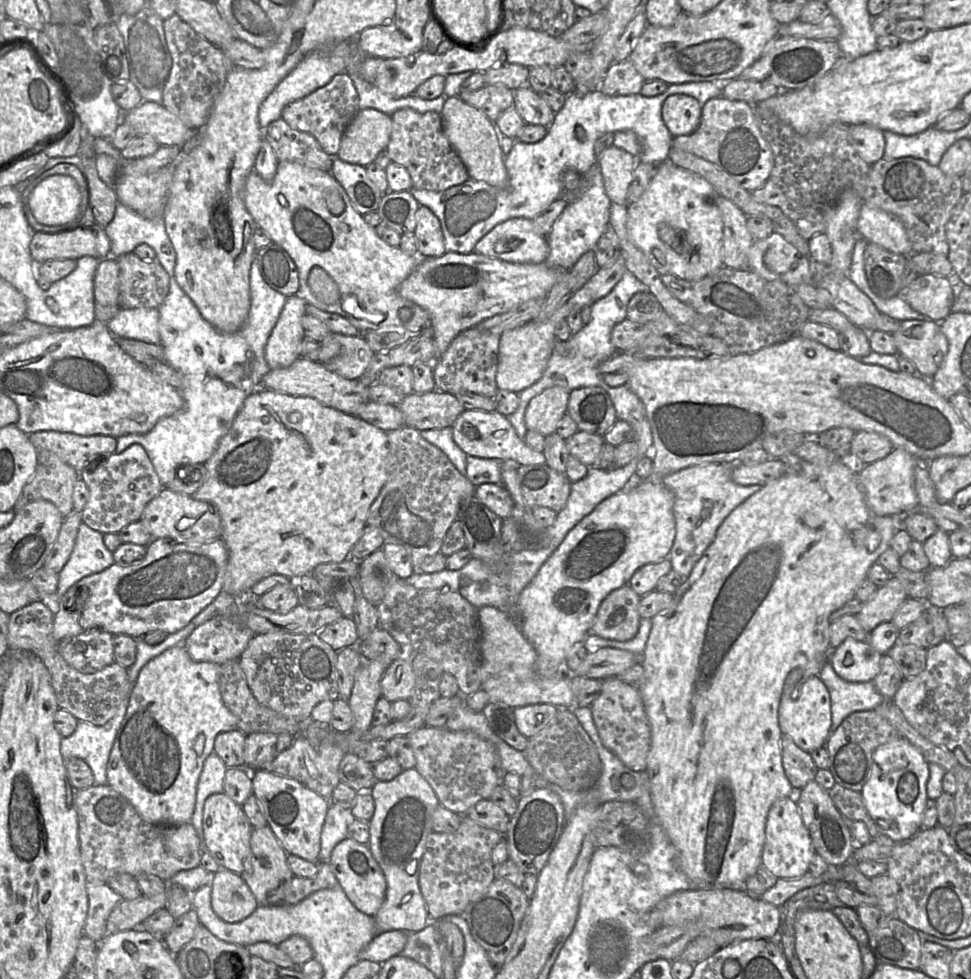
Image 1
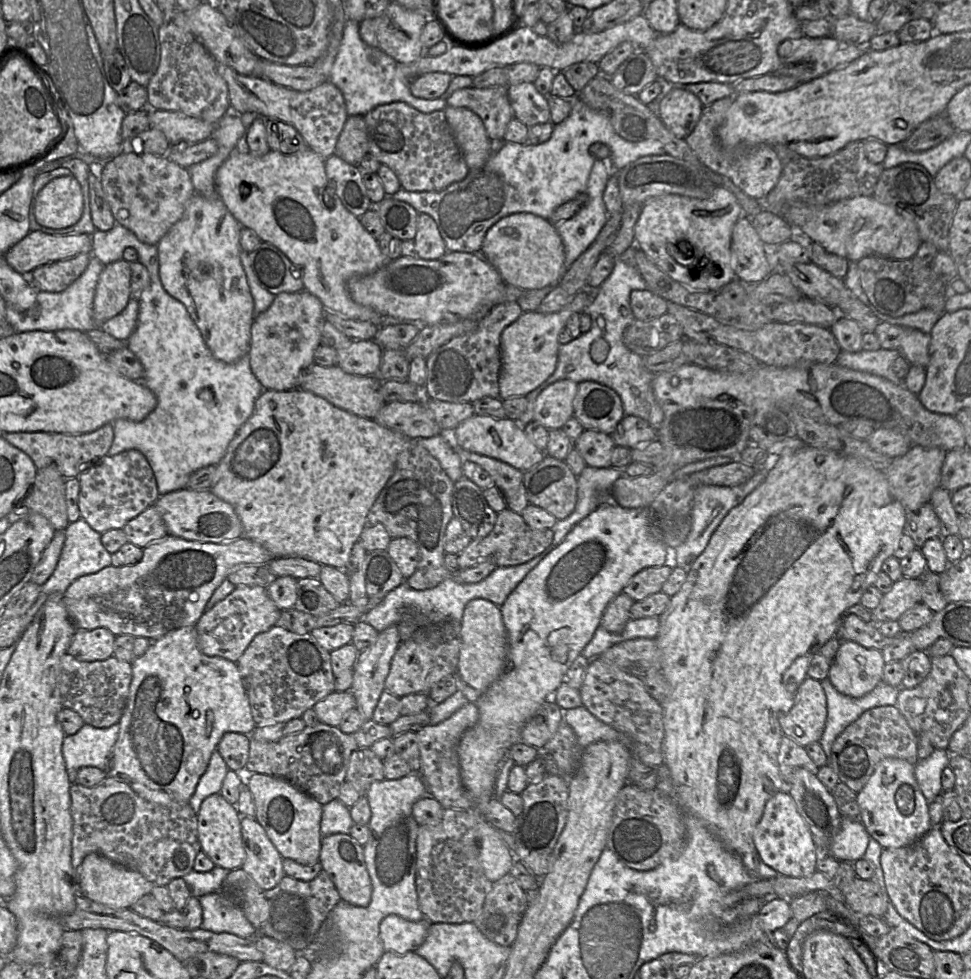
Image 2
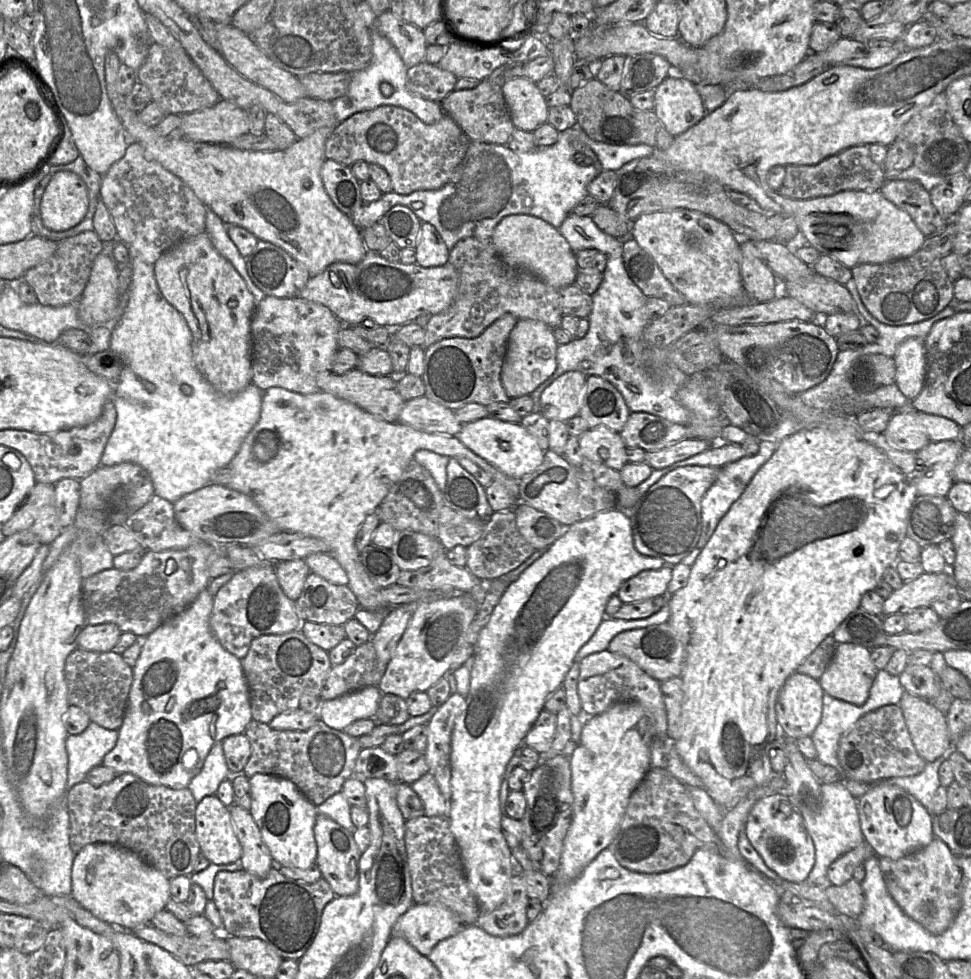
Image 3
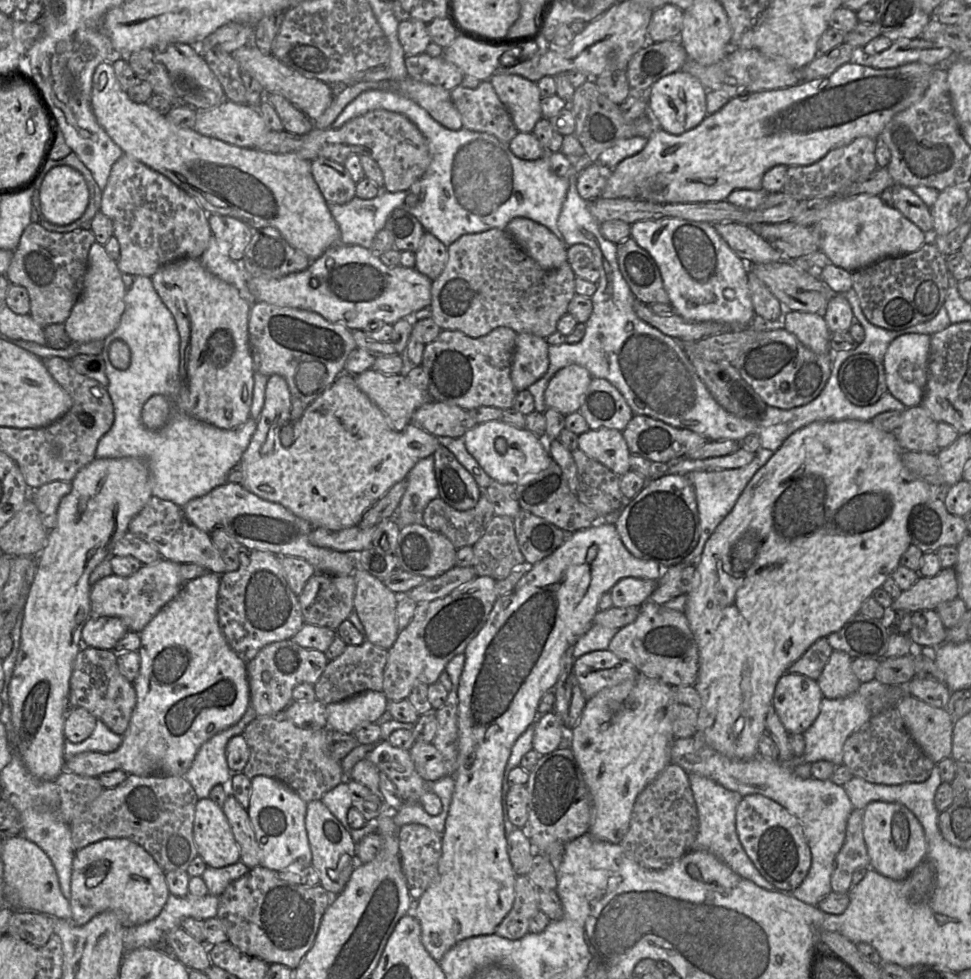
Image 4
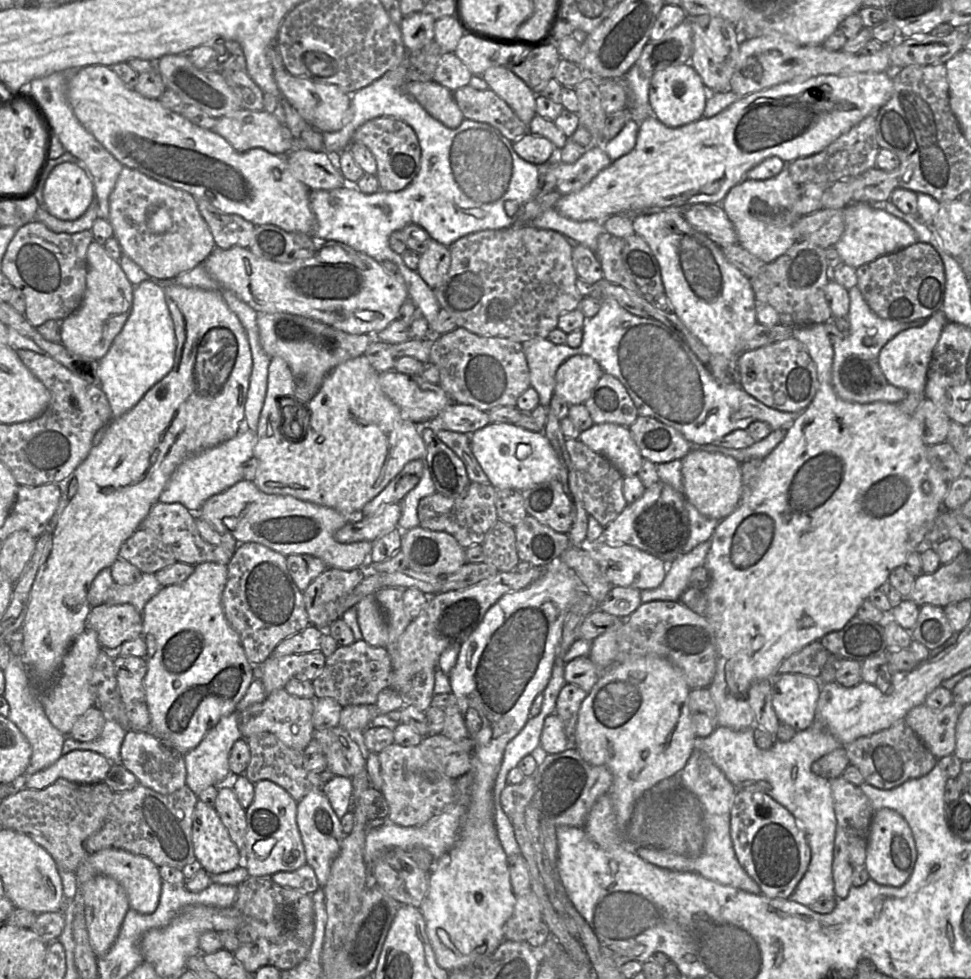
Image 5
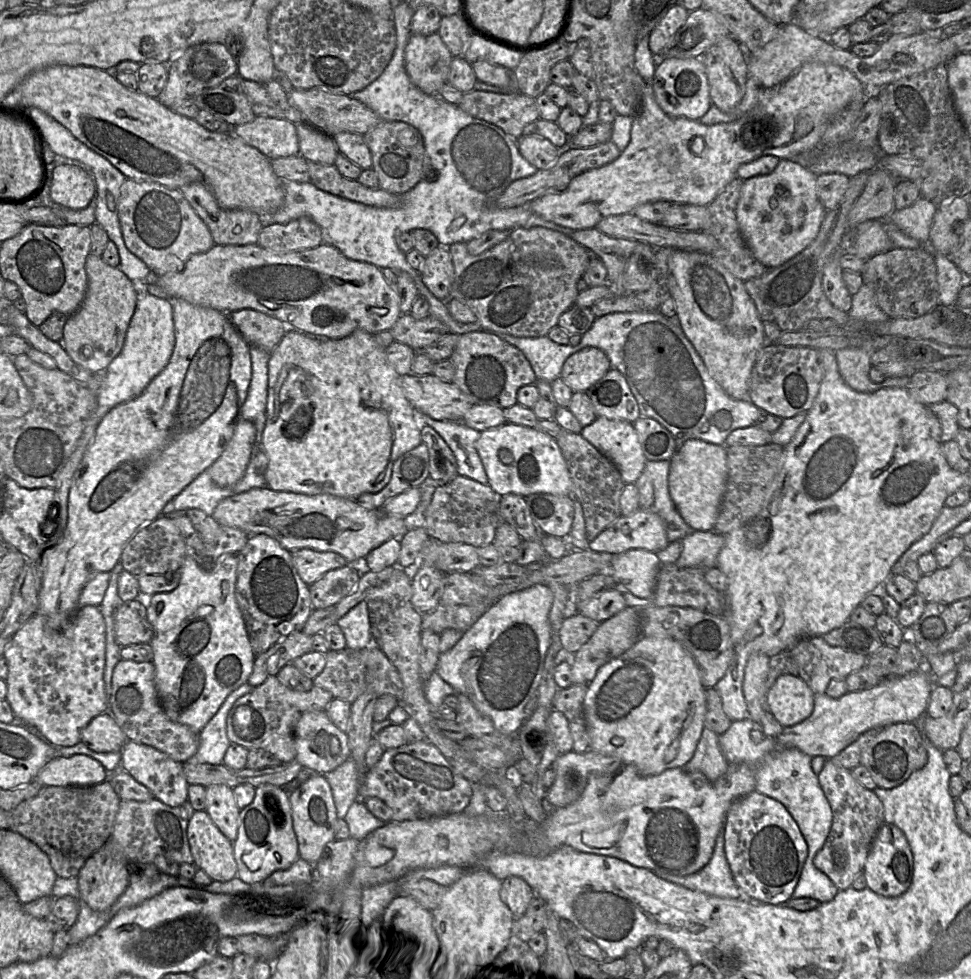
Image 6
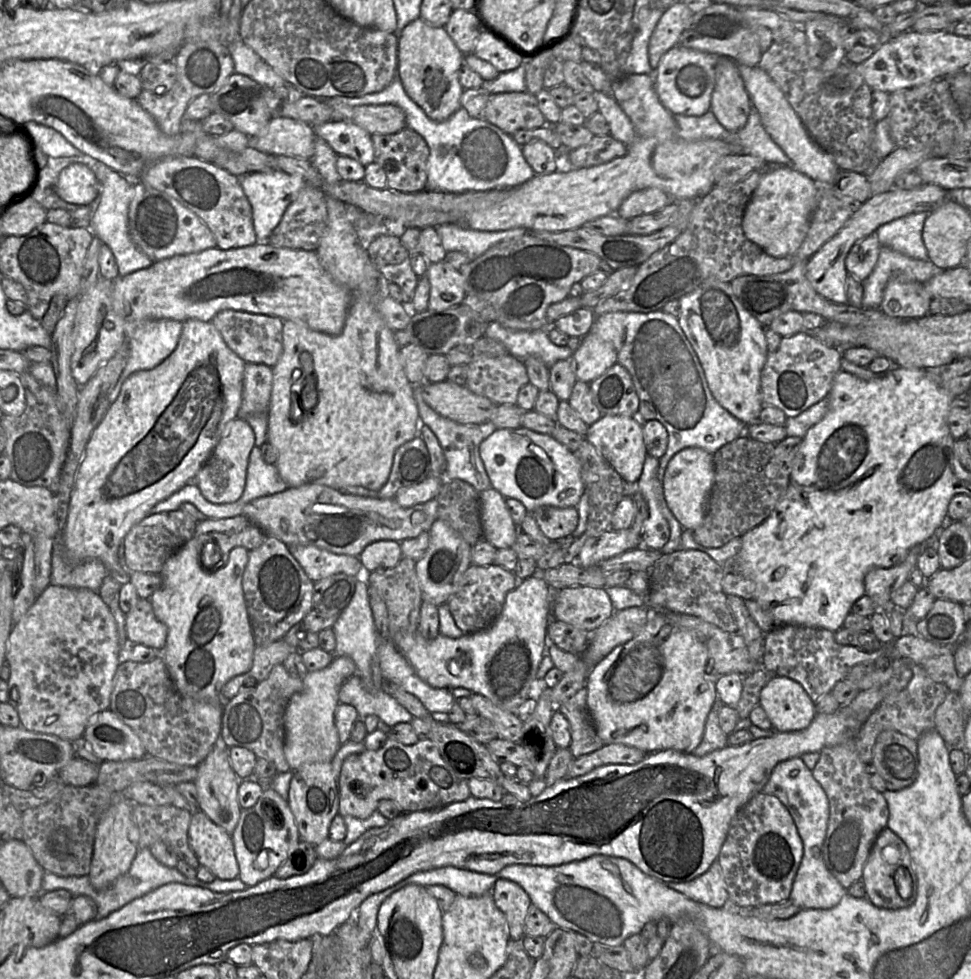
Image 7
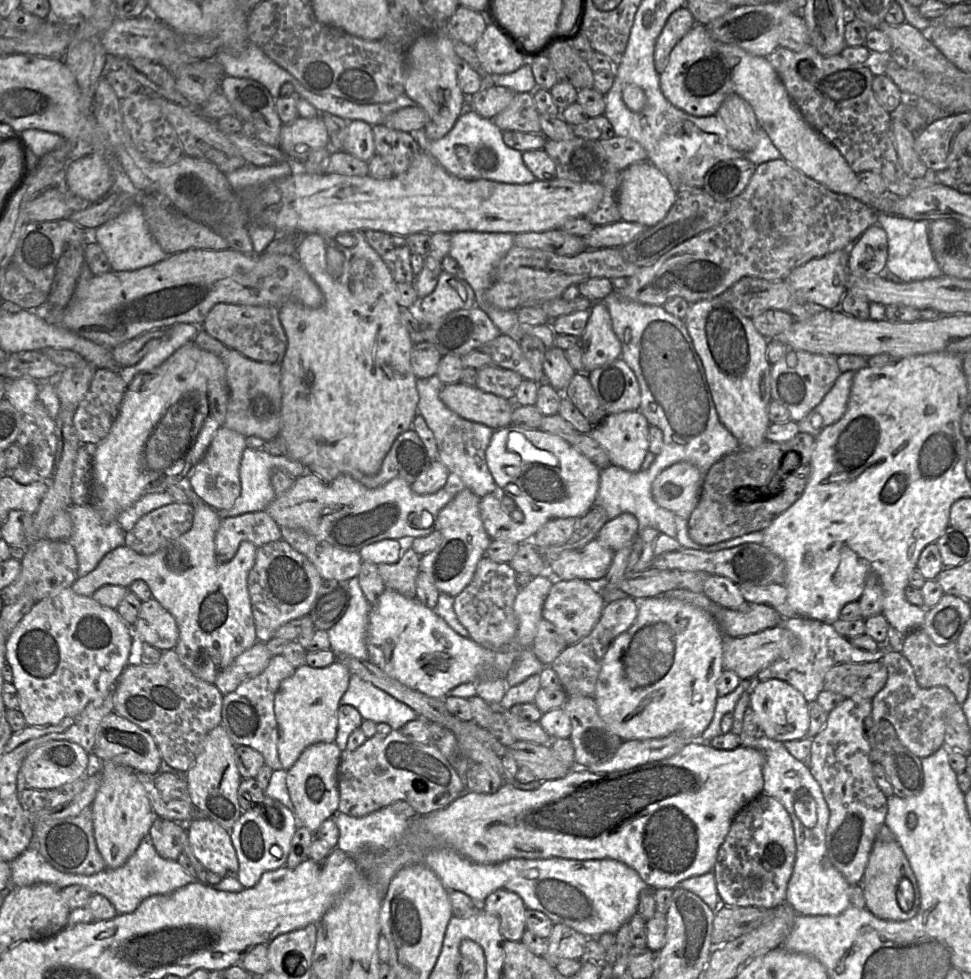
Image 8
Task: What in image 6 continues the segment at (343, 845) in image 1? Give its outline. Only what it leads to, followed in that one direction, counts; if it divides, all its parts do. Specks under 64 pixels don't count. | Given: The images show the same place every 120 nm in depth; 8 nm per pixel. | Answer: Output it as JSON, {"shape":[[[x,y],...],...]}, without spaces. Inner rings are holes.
{"shape":[[[313,773],[306,781],[289,793],[292,808],[293,829],[297,837],[299,857],[316,866],[324,848],[335,840],[338,820],[332,790],[325,775]]]}

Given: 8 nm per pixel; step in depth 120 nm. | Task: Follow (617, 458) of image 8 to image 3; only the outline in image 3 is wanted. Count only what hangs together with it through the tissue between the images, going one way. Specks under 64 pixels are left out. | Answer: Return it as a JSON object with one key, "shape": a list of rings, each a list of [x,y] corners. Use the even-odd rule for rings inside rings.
{"shape":[[[588,429],[578,437],[582,456],[621,471],[627,463],[626,446],[618,432]]]}

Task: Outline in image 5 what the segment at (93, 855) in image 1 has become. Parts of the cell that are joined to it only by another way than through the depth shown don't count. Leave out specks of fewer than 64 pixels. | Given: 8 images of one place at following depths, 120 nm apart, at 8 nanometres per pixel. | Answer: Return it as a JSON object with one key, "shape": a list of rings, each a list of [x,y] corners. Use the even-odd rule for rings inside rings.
{"shape":[[[142,784],[130,790],[114,792],[103,826],[85,840],[84,847],[89,854],[106,848],[122,849],[145,856],[158,867],[169,865],[181,870],[195,860],[192,822],[197,801],[197,795],[187,785],[171,794],[158,793]]]}

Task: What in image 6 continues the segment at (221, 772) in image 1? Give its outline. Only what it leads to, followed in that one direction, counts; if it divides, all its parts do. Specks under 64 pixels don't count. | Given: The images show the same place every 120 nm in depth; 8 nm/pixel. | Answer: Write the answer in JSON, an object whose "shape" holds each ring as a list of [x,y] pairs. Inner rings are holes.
{"shape":[[[244,683],[228,695],[217,713],[200,732],[198,750],[186,762],[192,764],[223,763],[225,753],[231,744],[227,737],[228,713],[240,697],[251,692],[254,688],[250,684]]]}

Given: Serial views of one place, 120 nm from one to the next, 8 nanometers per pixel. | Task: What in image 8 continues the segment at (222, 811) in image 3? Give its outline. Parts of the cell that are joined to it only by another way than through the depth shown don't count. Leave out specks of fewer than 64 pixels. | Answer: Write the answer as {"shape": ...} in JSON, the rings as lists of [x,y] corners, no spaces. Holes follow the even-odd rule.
{"shape":[[[198,816],[188,824],[188,839],[195,857],[208,871],[222,879],[237,878],[239,863],[229,830]]]}

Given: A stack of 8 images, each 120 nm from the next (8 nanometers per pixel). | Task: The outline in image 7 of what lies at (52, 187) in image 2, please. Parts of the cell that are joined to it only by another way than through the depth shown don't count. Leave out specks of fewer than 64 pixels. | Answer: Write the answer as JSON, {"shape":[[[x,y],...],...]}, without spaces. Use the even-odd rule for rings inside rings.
{"shape":[[[72,163],[59,173],[55,191],[65,202],[95,205],[100,195],[100,182],[90,166]]]}

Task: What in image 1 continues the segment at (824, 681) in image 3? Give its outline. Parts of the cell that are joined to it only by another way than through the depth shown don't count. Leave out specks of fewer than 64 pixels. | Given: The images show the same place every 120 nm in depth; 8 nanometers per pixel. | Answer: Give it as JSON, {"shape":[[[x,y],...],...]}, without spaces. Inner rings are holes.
{"shape":[[[847,638],[830,651],[829,663],[845,681],[869,682],[880,672],[881,657],[868,642]]]}

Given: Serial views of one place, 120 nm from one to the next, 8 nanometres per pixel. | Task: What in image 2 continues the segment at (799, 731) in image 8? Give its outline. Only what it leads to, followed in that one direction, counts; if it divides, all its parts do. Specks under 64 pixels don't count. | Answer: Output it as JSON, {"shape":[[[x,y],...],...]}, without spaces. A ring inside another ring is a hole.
{"shape":[[[806,677],[793,707],[779,715],[783,735],[802,747],[818,742],[827,720],[827,698],[820,681]]]}

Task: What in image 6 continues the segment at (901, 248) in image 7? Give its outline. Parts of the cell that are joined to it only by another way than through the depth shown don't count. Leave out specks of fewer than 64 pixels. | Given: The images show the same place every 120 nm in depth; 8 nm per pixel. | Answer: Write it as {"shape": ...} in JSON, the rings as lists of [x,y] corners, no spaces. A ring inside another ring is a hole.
{"shape":[[[920,197],[912,205],[894,210],[885,221],[885,225],[892,223],[909,237],[921,243],[928,242],[929,231],[938,206],[933,202]]]}

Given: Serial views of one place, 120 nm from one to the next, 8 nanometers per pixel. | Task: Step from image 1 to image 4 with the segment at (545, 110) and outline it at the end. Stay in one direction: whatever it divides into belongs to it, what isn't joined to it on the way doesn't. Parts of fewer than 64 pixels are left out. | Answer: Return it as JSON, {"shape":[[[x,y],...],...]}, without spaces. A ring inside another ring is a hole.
{"shape":[[[494,74],[490,80],[519,132],[532,132],[543,117],[537,83],[515,74]]]}

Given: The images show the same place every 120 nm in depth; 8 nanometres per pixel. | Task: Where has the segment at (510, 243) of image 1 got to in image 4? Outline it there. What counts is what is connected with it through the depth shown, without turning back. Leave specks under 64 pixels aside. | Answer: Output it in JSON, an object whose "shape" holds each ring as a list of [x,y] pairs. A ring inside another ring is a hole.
{"shape":[[[516,217],[507,224],[505,231],[543,269],[557,269],[567,261],[566,244],[538,222]]]}

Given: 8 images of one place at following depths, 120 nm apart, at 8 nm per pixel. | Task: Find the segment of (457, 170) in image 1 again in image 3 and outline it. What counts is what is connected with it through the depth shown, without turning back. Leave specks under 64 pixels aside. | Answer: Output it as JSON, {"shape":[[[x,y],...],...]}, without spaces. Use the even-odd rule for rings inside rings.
{"shape":[[[383,105],[355,113],[338,124],[326,140],[325,158],[349,167],[358,160],[377,164],[388,173],[392,190],[407,195],[447,184],[465,157],[470,142],[447,114],[434,124],[426,124],[405,108]]]}

